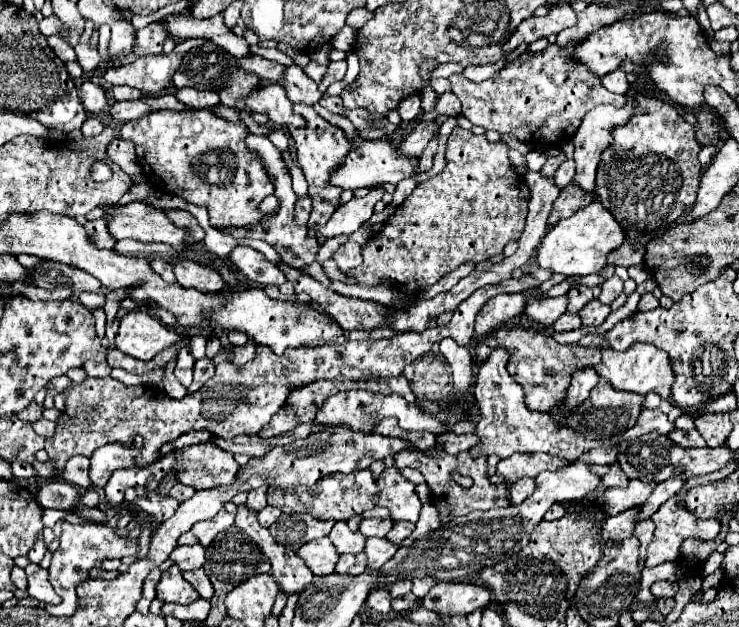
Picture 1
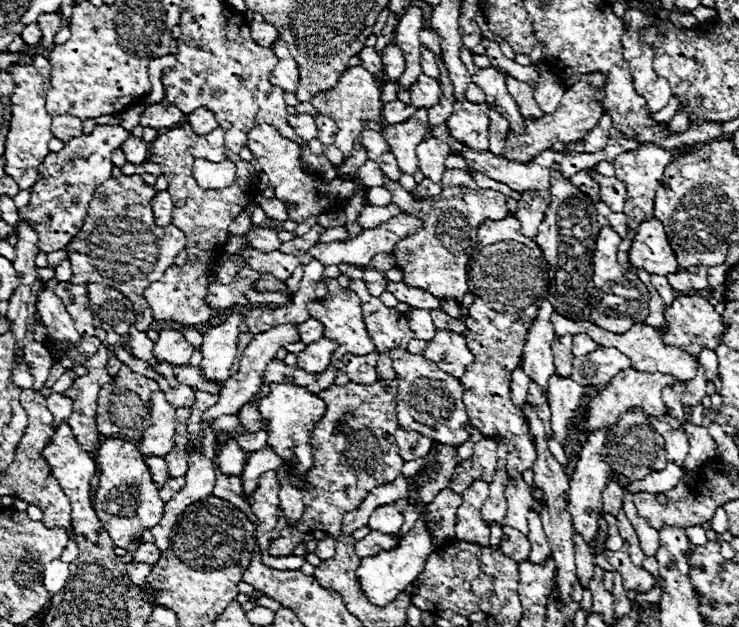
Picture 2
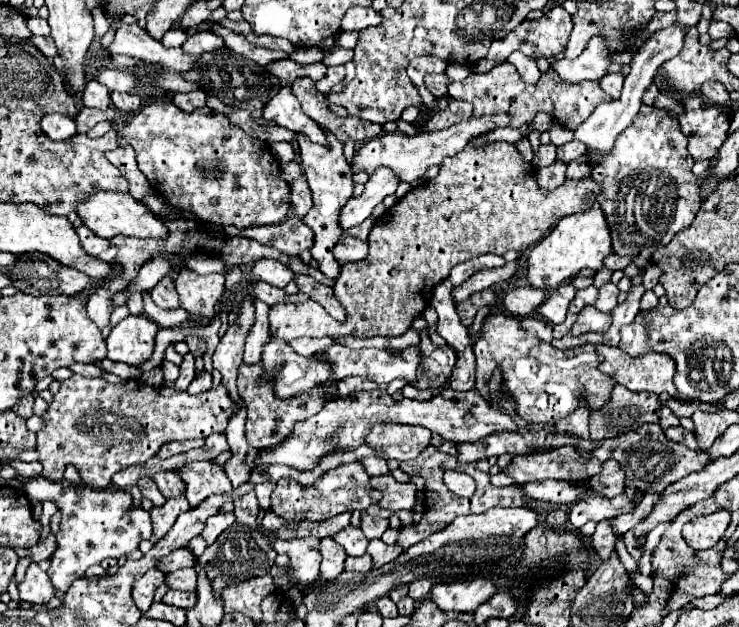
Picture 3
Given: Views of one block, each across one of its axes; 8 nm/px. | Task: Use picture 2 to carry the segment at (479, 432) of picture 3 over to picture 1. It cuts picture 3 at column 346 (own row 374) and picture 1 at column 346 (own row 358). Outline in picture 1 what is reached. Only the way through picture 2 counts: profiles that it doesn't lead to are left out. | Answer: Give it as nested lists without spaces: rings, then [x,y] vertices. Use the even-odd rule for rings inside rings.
[[[348,390],[348,392],[338,392],[338,394],[330,396],[328,402],[324,402],[324,410],[320,410],[320,414],[316,414],[310,434],[334,430],[334,428],[350,428],[350,430],[368,434],[386,416],[398,418],[398,424],[406,430],[428,430],[436,436],[440,436],[440,434],[452,432],[452,426],[456,422],[460,422],[460,418],[466,418],[466,410],[448,408],[448,410],[442,410],[440,414],[424,414],[424,410],[420,410],[420,406],[416,406],[416,402],[406,402],[402,396],[396,396],[396,394],[384,396],[378,392],[368,392],[368,390]]]

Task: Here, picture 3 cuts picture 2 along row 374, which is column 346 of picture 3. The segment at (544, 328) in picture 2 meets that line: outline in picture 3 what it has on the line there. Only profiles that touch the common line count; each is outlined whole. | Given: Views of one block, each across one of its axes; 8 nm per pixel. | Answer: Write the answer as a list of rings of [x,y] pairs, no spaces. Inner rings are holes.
[[[344,528],[338,534],[332,536],[336,542],[340,542],[340,546],[348,552],[348,556],[364,556],[366,548],[368,548],[368,538],[364,538],[360,528]]]

